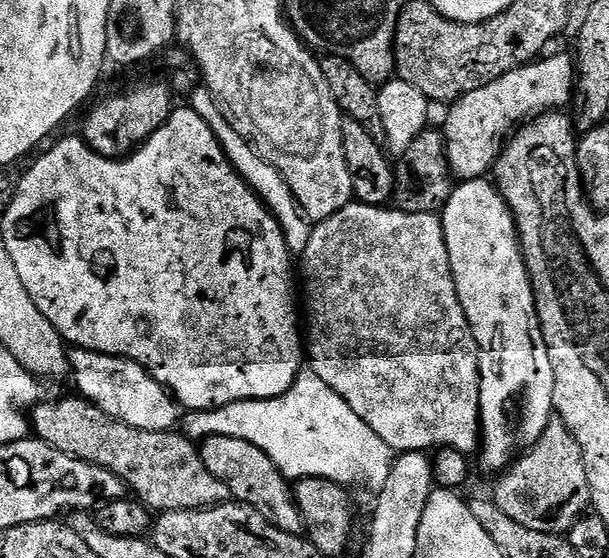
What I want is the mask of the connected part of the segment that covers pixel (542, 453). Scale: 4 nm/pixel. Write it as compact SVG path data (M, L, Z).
M559 419L549 421L540 438L503 470L495 481L494 500L498 511L510 515L514 523L530 527L530 531L567 534L590 505L584 456L572 432Z

